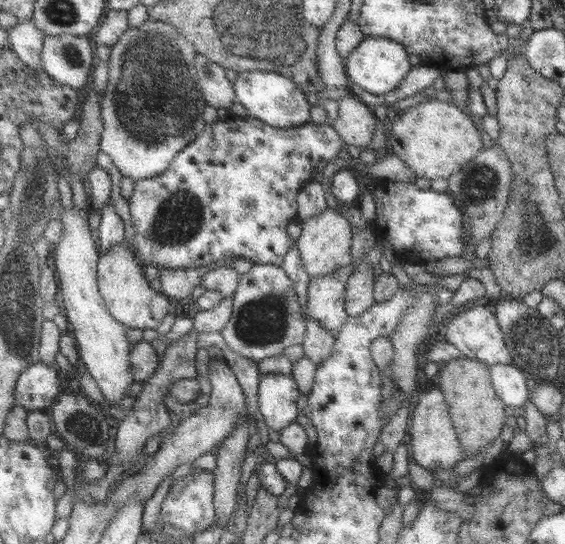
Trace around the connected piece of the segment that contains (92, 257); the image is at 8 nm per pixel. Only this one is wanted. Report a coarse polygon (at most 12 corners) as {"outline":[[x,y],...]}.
{"outline":[[65,209],[51,248],[86,371],[114,403],[136,381],[130,328],[100,291],[89,217]]}

